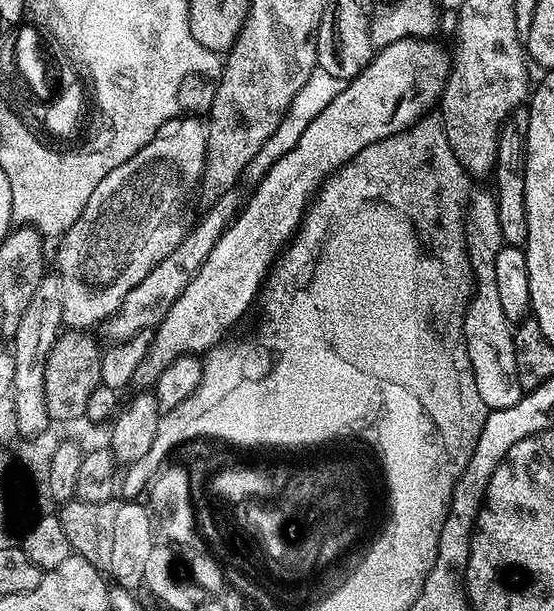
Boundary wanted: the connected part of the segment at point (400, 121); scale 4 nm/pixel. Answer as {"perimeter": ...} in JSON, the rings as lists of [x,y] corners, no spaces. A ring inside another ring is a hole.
{"perimeter":[[[403,38],[388,46],[379,47],[373,53],[368,67],[347,84],[341,85],[344,87],[309,120],[308,127],[301,132],[296,146],[290,147],[265,172],[264,179],[257,184],[256,191],[249,196],[244,211],[233,222],[231,219],[227,223],[226,229],[216,239],[208,255],[204,257],[204,263],[190,280],[190,284],[186,284],[178,300],[170,304],[170,312],[166,312],[166,316],[151,335],[148,354],[142,360],[142,364],[138,364],[138,375],[155,380],[176,358],[184,355],[200,356],[211,351],[217,345],[215,342],[219,340],[220,334],[226,333],[228,328],[251,308],[252,302],[254,306],[276,259],[293,241],[320,187],[341,166],[354,160],[354,156],[358,156],[362,148],[407,130],[413,122],[427,115],[431,111],[428,110],[431,106],[433,109],[439,103],[440,95],[444,93],[444,86],[448,83],[450,58],[446,50],[444,54],[443,48],[435,46],[434,43],[435,41],[422,38]]]}

